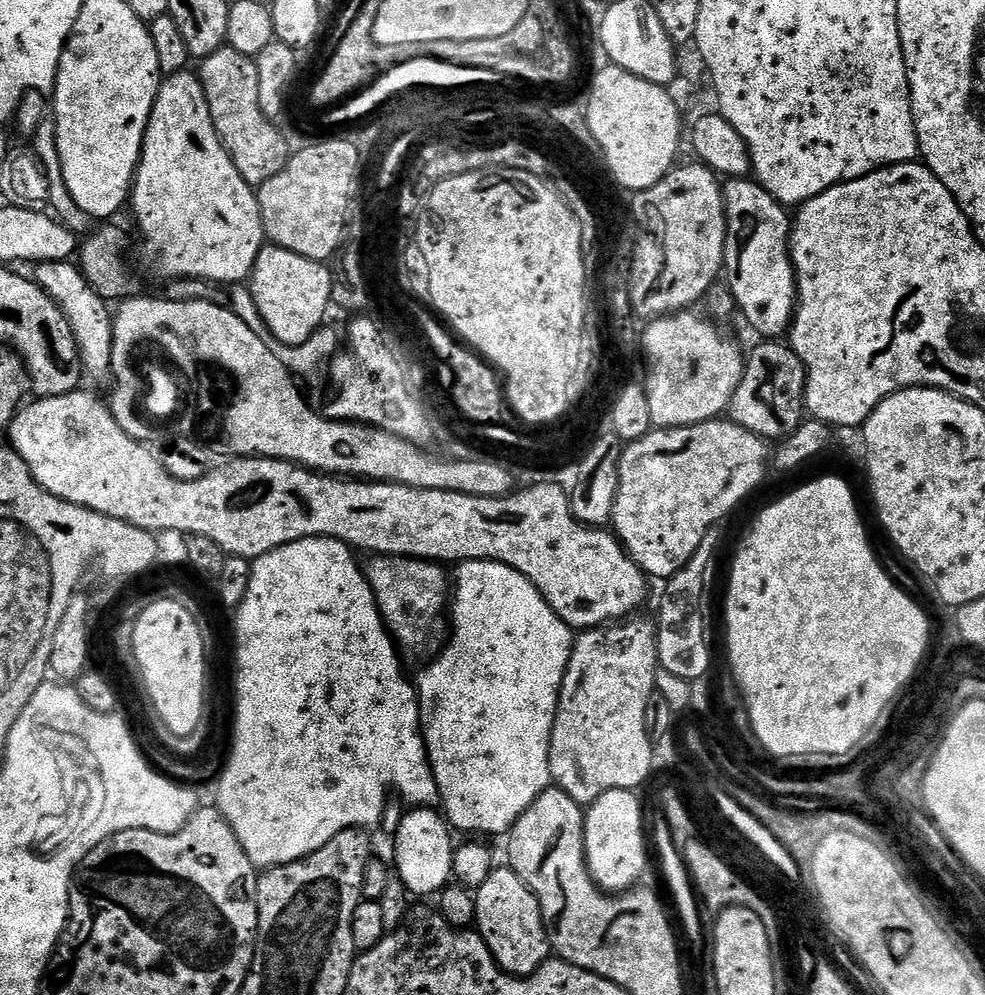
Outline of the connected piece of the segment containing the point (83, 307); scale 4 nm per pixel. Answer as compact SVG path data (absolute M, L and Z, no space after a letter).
M71 259L64 261L46 261L35 265L35 282L66 314L70 330L76 339L80 351L80 363L83 371L92 380L107 385L112 380L112 355L114 354L114 312L109 301L103 300L90 286L84 273Z

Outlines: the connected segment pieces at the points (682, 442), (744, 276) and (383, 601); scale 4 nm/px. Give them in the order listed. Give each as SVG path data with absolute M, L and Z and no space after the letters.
M731 419L707 420L701 424L692 424L688 428L656 428L638 438L637 441L629 443L620 453L618 494L612 511L611 527L620 543L628 551L628 557L644 571L645 577L657 576L660 582L667 582L674 574L678 574L678 570L682 570L686 566L686 562L690 562L690 558L694 558L694 550L698 550L698 546L702 546L702 538L706 538L706 534L717 527L715 524L719 520L726 519L763 482L767 472L770 472L769 445L759 436L755 436L753 432L748 432L742 426L732 423Z
M728 178L722 184L724 190L724 209L726 210L726 218L728 219L728 233L726 234L726 246L724 247L724 271L726 277L726 286L732 291L732 296L736 300L736 306L739 315L744 315L748 319L748 324L756 332L761 332L764 338L780 338L780 336L789 331L792 317L796 315L796 271L792 265L792 249L790 241L792 239L792 220L790 212L785 205L782 205L773 198L761 184L757 184L752 178Z
M376 556L366 564L368 585L376 595L376 604L384 625L391 632L399 651L405 657L440 655L450 632L450 620L445 613L450 608L454 584L445 565L430 560L413 560L402 556Z

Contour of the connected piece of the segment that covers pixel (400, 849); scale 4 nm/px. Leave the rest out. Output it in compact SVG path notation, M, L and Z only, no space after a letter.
M416 806L405 811L402 826L398 826L394 837L396 858L393 865L397 877L403 881L411 895L437 895L451 881L454 851L452 836L453 829L439 811L428 806Z

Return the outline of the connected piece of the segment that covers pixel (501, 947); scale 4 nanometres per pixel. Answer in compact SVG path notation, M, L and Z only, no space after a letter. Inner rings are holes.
M493 867L490 878L475 889L476 922L475 931L486 942L496 965L511 976L533 976L553 955L552 943L548 940L548 927L538 906L538 898L518 878L511 867Z

